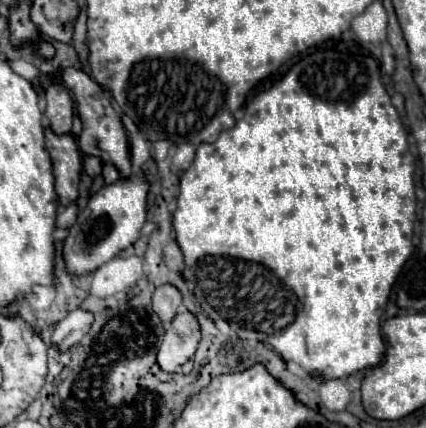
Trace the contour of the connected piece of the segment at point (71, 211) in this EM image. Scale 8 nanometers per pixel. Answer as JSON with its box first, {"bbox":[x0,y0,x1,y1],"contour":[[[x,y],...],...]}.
{"bbox":[57,202,77,228],"contour":[[[77,202],[63,206],[57,214],[57,228],[69,228],[77,220]]]}

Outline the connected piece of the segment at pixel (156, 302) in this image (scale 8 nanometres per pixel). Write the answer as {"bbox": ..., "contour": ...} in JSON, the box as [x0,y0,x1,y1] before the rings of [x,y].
{"bbox":[153,284,181,326],"contour":[[[173,284],[157,286],[153,292],[153,310],[159,314],[163,324],[167,326],[173,316],[181,310],[181,292]]]}

